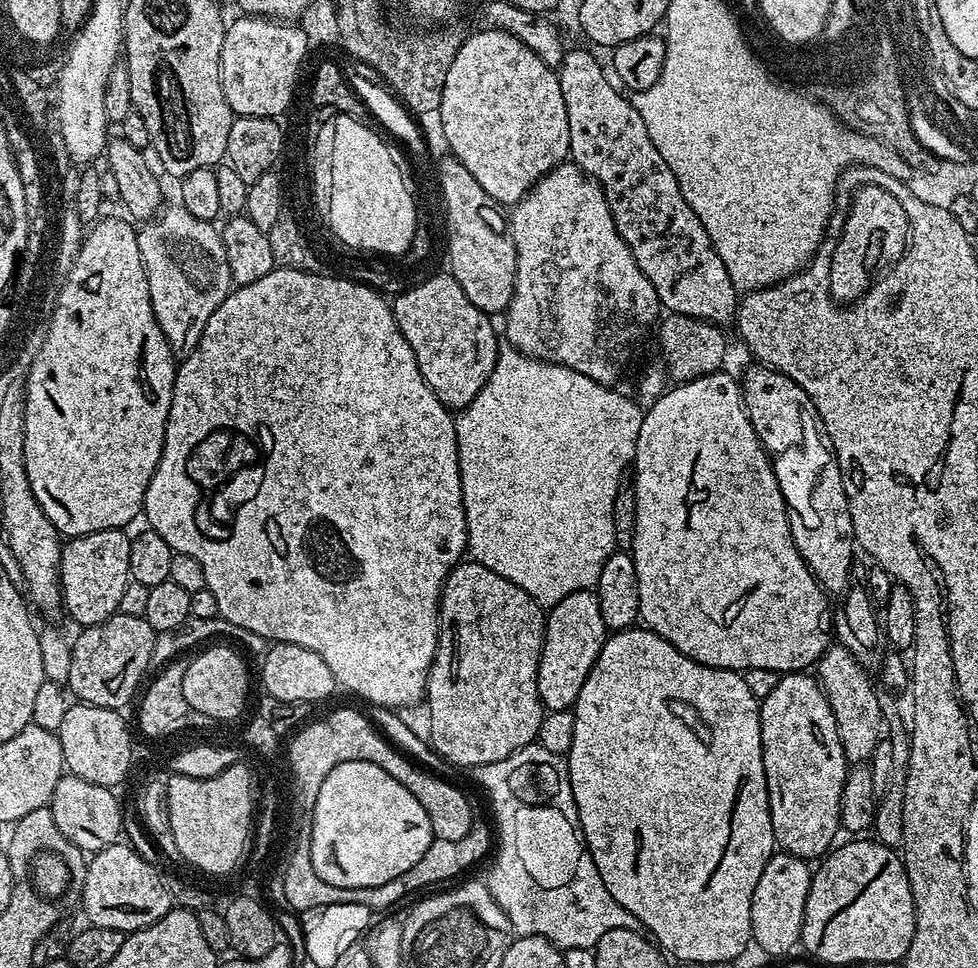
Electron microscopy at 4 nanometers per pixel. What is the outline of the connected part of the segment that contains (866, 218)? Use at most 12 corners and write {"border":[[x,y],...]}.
{"border":[[885,185],[857,192],[829,253],[828,292],[859,300],[908,245]]}

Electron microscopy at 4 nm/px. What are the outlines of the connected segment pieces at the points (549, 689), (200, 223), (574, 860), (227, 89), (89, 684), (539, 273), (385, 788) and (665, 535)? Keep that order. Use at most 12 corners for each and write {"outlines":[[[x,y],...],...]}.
{"outlines":[[[595,591],[547,609],[536,681],[575,705],[605,639]],[[182,206],[136,237],[173,357],[234,285],[221,229]],[[533,742],[474,776],[516,936],[595,949],[637,927],[584,843],[565,757]],[[239,17],[222,38],[236,116],[283,117],[310,52],[292,22]],[[117,614],[72,640],[67,691],[132,704],[157,632]],[[577,164],[507,222],[507,343],[615,385],[662,305]],[[326,774],[310,858],[322,882],[382,888],[432,842],[398,778]],[[727,371],[651,401],[639,619],[811,669],[833,609]]]}

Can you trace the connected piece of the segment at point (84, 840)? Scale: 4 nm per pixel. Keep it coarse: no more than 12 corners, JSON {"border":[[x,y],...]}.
{"border":[[64,774],[50,807],[85,854],[121,839],[117,793]]}

